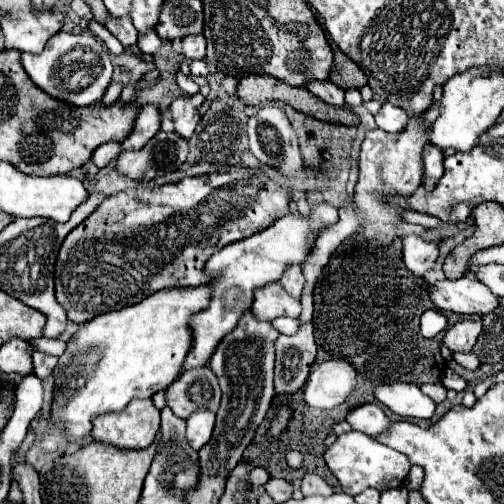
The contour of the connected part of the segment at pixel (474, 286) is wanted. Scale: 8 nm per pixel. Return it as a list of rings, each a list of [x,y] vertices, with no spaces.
[[[460,277],[460,279],[444,279],[430,287],[430,297],[434,305],[442,311],[454,311],[464,315],[486,315],[494,311],[500,299],[480,281],[474,277]]]

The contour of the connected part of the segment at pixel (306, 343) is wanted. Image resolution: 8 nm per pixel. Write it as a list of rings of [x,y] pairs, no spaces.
[[[312,323],[300,325],[300,331],[292,337],[280,335],[276,341],[276,395],[296,393],[308,379],[308,371],[316,359],[316,343]]]

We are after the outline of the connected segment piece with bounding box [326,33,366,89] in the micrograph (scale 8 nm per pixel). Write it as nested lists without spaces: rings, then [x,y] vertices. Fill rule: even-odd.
[[[328,33],[326,36],[334,52],[334,67],[330,71],[330,81],[342,89],[350,89],[350,87],[360,89],[362,85],[366,85],[366,75],[362,73],[362,69],[350,57],[346,57],[342,51],[339,51]]]

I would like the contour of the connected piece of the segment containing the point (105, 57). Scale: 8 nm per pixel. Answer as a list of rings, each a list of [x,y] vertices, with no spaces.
[[[60,31],[48,39],[48,45],[42,53],[22,53],[22,65],[42,91],[78,107],[86,107],[100,101],[112,81],[110,53],[106,45],[92,33],[74,35]]]

